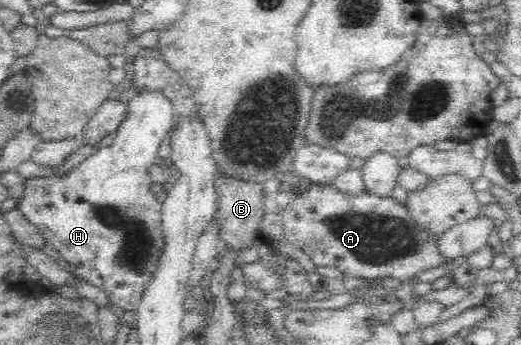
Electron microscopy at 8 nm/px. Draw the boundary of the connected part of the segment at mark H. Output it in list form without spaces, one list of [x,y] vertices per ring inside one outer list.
[[[150,92],[150,93],[138,93],[135,97],[127,102],[128,113],[126,114],[126,119],[122,121],[122,124],[118,127],[115,133],[115,138],[110,144],[110,146],[101,147],[96,154],[92,154],[90,158],[84,159],[76,167],[63,175],[50,175],[49,177],[32,177],[28,178],[24,182],[23,196],[17,202],[17,208],[22,212],[22,215],[28,220],[32,225],[34,225],[38,231],[42,234],[42,238],[52,244],[52,248],[60,254],[60,258],[64,262],[68,262],[73,268],[73,272],[83,278],[86,282],[89,282],[92,286],[97,286],[104,291],[107,296],[107,300],[112,304],[117,311],[135,311],[139,302],[142,300],[142,294],[144,290],[147,290],[146,286],[152,282],[158,270],[158,264],[162,259],[162,254],[164,254],[164,237],[163,237],[163,211],[164,205],[157,201],[156,196],[152,194],[150,187],[150,175],[149,172],[151,168],[159,163],[158,151],[160,150],[161,143],[169,136],[171,130],[173,129],[174,114],[172,113],[172,105],[170,101],[164,98],[162,93]]]

